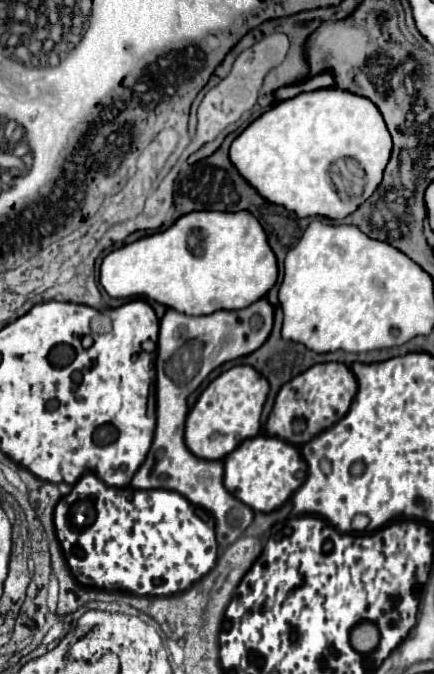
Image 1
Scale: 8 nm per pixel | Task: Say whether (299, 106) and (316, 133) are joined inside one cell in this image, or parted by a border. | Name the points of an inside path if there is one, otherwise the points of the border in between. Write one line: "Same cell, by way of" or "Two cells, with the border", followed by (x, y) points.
Same cell, by way of (304, 125)

